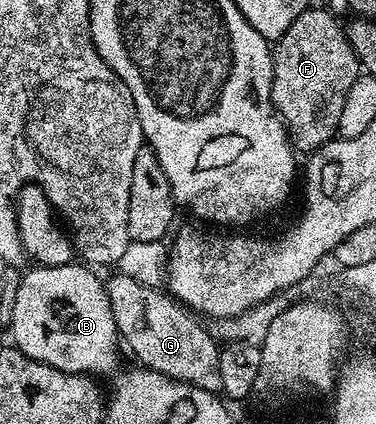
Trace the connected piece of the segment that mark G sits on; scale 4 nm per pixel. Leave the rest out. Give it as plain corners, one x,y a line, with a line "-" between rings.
116,275
111,281
106,281
107,297
122,343
131,347
132,354
139,359
136,361
174,380
184,380
186,384
196,384
218,393
221,389
221,378
217,370
220,345
216,337
208,329
207,333
198,324
200,321
166,291
163,293
150,288
147,285
150,283
137,276

